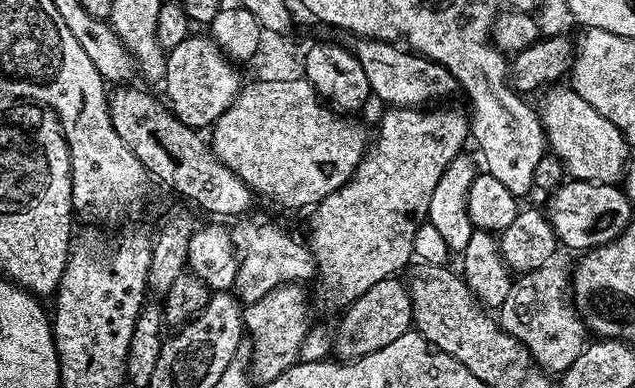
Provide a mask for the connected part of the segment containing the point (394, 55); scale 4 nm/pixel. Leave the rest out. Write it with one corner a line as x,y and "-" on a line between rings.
345,31
339,34
338,41
360,61
364,75
368,78
371,94
386,102
386,105
420,107
427,103
439,102
436,101
438,99
446,99
458,89
455,77
442,64
405,48
402,50
395,42
358,37

